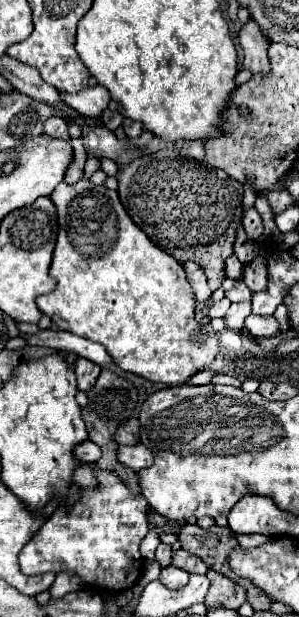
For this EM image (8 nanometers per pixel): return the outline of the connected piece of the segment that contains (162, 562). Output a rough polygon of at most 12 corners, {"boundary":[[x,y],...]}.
{"boundary":[[159,544],[155,560],[161,568],[171,564],[171,546]]}

